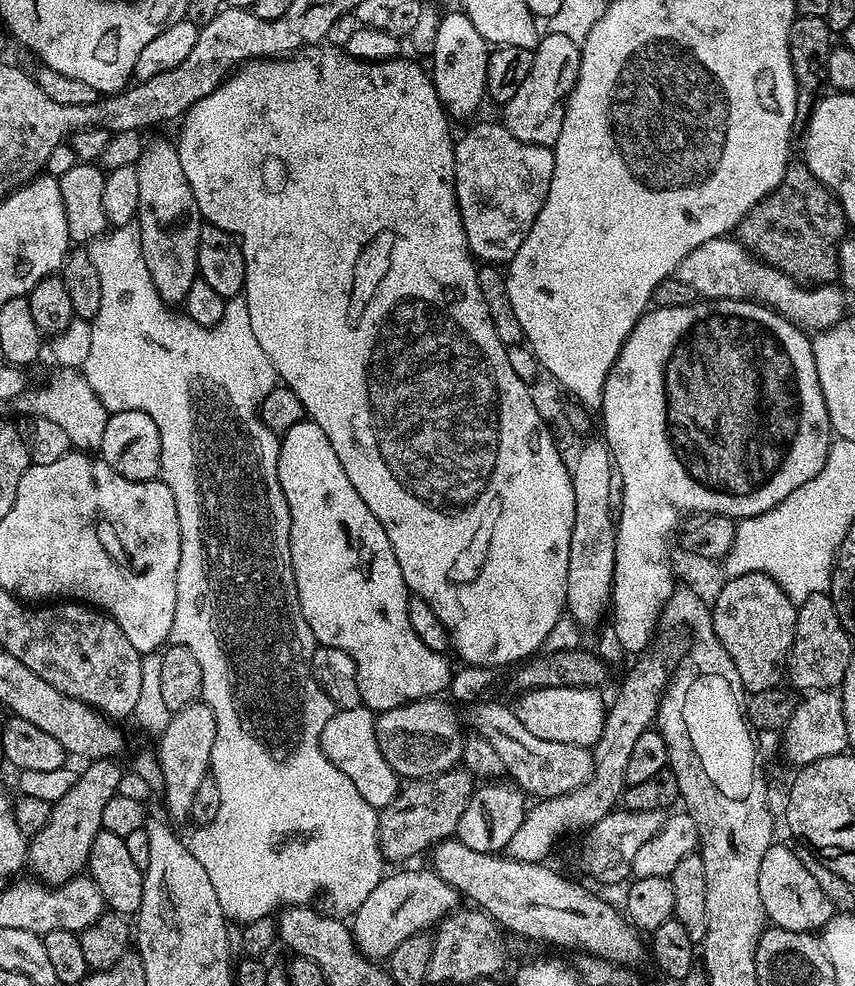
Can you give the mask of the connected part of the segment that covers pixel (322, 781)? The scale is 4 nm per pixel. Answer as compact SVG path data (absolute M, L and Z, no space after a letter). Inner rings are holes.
M139 227L112 228L87 245L86 251L98 269L98 278L102 282L102 306L98 306L96 319L91 321L90 355L86 358L82 373L109 413L142 410L150 414L150 418L154 418L154 426L158 426L158 434L162 438L160 476L163 480L172 480L174 506L178 508L180 527L180 561L176 571L176 605L170 640L173 644L194 650L194 658L198 658L198 666L202 666L202 700L216 719L210 776L218 782L222 806L218 809L218 818L214 818L212 824L195 829L196 833L190 839L194 858L198 858L198 862L202 862L206 869L210 883L214 886L214 894L218 894L218 906L222 906L225 921L237 920L240 926L263 916L272 916L281 906L299 905L303 901L300 899L314 892L329 892L336 896L342 907L355 909L386 875L386 861L380 853L380 818L377 809L372 808L370 802L362 798L362 794L358 794L358 786L354 786L354 782L350 782L350 778L346 778L346 774L342 774L342 770L338 770L338 766L326 758L320 745L322 730L326 722L330 722L334 705L312 673L312 656L318 645L310 626L306 626L306 618L302 618L294 582L290 554L290 510L278 482L281 437L260 420L260 403L278 384L274 366L270 358L266 358L266 350L258 346L258 338L254 338L254 329L250 327L250 310L244 299L229 299L219 313L220 321L206 328L198 326L187 314L175 316L172 313L175 311L164 303L154 286L154 278L150 278L150 270L146 270Z

